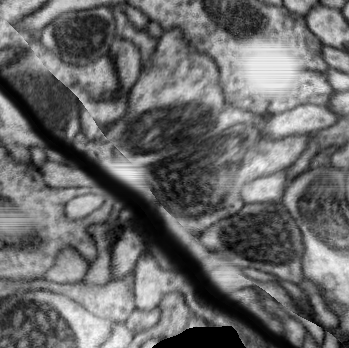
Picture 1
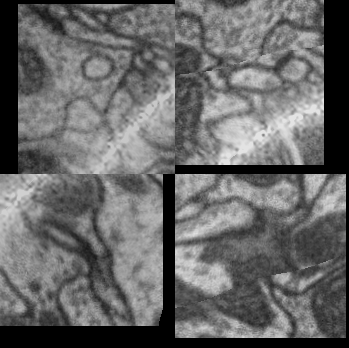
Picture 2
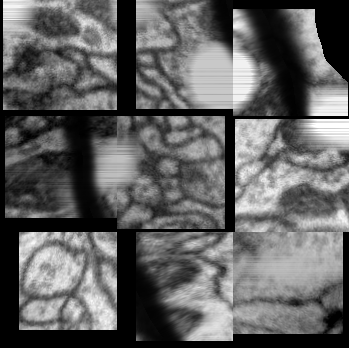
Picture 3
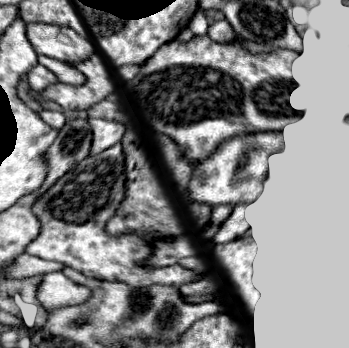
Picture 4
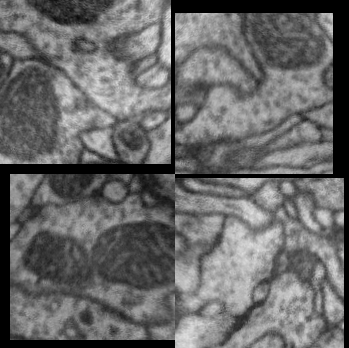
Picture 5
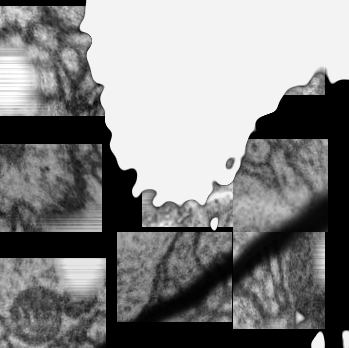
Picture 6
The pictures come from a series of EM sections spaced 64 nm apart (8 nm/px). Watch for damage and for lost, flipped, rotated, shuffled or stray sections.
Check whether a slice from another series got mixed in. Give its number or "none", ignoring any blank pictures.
6

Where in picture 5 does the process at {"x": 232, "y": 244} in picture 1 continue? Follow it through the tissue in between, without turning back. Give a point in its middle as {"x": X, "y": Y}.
{"x": 291, "y": 49}

